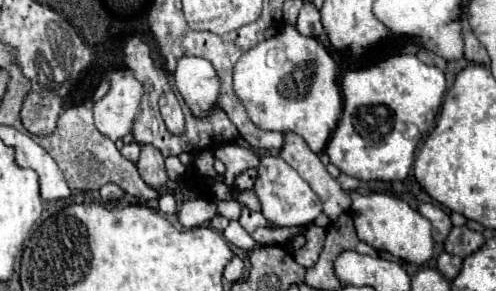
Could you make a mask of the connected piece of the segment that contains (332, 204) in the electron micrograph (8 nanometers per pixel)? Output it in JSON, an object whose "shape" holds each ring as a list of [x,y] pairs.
{"shape":[[[292,131],[284,133],[284,145],[278,155],[290,167],[294,167],[300,173],[300,177],[312,187],[312,191],[322,199],[324,213],[332,221],[336,221],[340,213],[350,209],[350,203],[352,203],[350,195],[342,191],[338,181],[326,171],[320,157],[306,145],[306,141],[300,135]]]}

